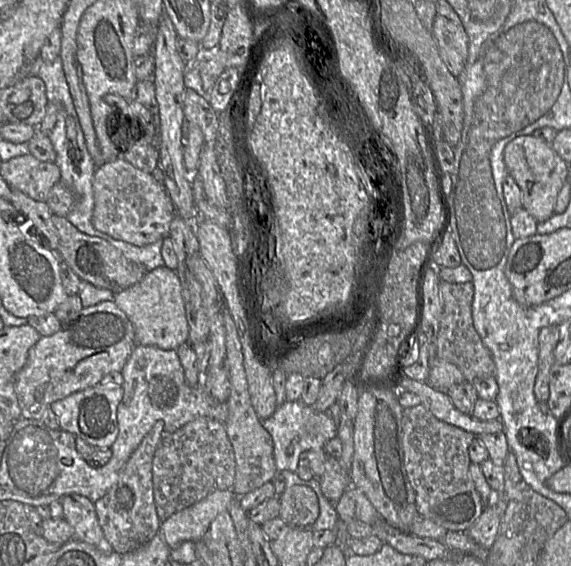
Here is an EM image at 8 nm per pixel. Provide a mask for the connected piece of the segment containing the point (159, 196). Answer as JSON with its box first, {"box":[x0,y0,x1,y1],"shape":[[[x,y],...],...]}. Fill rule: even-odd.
{"box":[92,159,175,246],"shape":[[[124,159],[107,162],[95,170],[93,181],[94,209],[92,225],[112,238],[136,246],[154,243],[169,236],[175,208],[164,184]]]}

